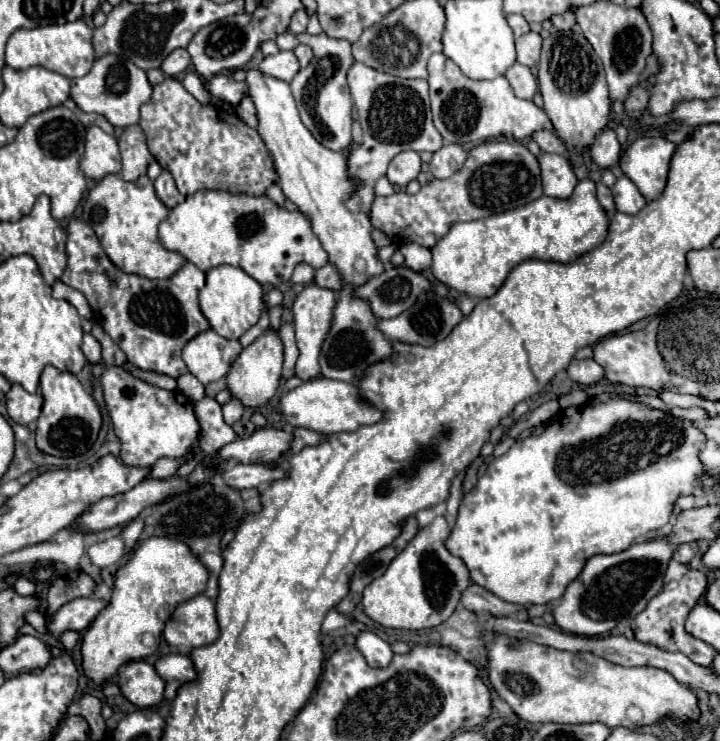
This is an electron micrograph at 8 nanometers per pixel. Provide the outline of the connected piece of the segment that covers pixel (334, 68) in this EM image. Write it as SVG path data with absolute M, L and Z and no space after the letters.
M306 35L304 37L304 43L314 49L314 59L310 61L308 69L300 69L298 71L298 75L294 77L294 81L290 83L290 87L294 91L294 99L296 99L296 105L298 105L298 111L300 111L300 119L308 127L308 131L326 149L346 151L346 149L352 147L352 97L350 97L350 91L348 91L348 83L346 83L346 73L348 73L348 69L354 63L354 57L350 53L352 51L352 45L348 41L340 41L340 53L338 53L336 41L334 41L334 45L326 45L326 43L320 43L318 41L320 37L324 37L324 35L318 35L318 37Z

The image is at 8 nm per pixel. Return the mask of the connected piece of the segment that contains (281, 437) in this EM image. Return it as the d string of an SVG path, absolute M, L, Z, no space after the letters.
M258 429L246 439L232 441L224 445L218 453L218 461L236 461L236 463L272 463L282 453L288 451L292 435L280 429Z

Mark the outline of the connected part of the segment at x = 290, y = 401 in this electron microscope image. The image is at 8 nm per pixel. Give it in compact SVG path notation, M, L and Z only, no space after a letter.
M324 377L310 379L300 387L284 393L278 403L278 413L284 415L284 419L292 427L306 427L324 435L340 431L356 431L360 425L372 425L382 417L382 411L378 411L374 405L360 401L358 389L352 383Z

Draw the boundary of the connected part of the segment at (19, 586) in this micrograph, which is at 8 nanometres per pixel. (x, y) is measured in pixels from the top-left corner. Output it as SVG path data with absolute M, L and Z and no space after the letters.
M20 576L13 585L14 590L22 596L32 595L36 589L36 583L32 579Z

